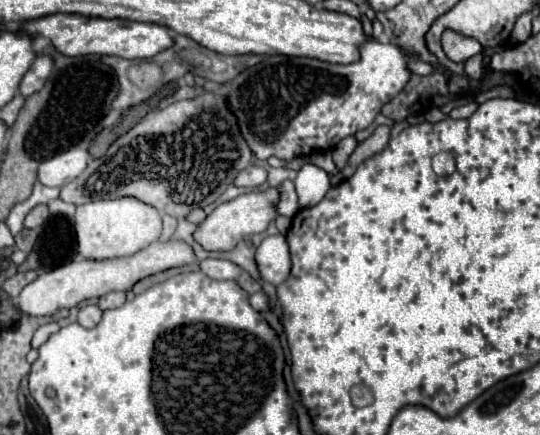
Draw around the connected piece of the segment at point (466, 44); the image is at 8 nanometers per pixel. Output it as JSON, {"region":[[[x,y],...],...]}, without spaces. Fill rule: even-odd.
{"region":[[[446,31],[446,33],[442,35],[444,53],[446,53],[448,59],[454,61],[454,63],[464,62],[472,57],[474,51],[472,51],[471,44],[475,44],[475,42],[476,39],[464,37],[459,33],[454,33],[454,31]]]}

